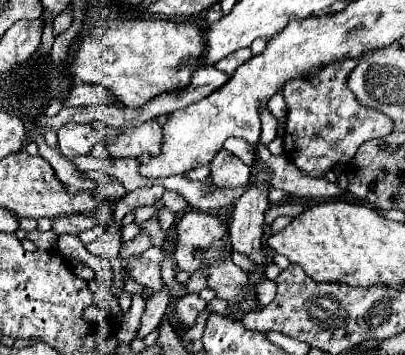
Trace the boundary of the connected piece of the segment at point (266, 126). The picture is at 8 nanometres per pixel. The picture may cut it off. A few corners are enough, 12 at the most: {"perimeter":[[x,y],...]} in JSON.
{"perimeter":[[262,107],[260,143],[270,145],[276,137],[278,123],[268,107]]}

